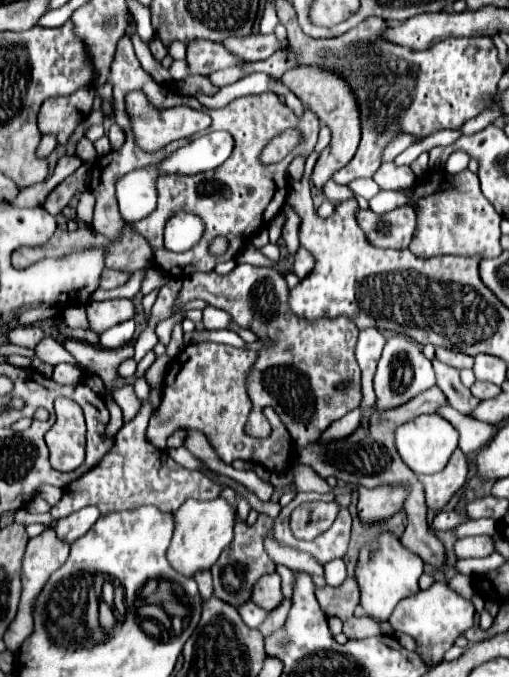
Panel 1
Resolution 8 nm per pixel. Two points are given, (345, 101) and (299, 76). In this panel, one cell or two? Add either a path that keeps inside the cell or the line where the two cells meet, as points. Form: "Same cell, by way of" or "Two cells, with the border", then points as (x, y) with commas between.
Same cell, by way of (323, 93)

